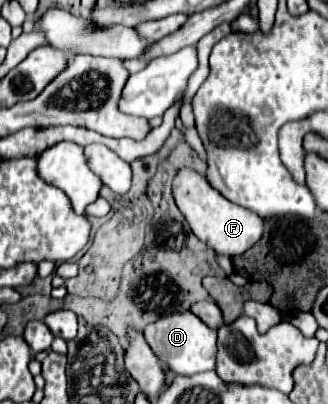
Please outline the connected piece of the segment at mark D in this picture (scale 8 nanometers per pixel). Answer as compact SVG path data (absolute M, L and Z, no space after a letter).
M181 313L161 317L157 323L145 329L145 339L149 347L159 355L163 367L173 375L197 375L203 371L215 371L215 351L217 333L209 329L197 315Z

